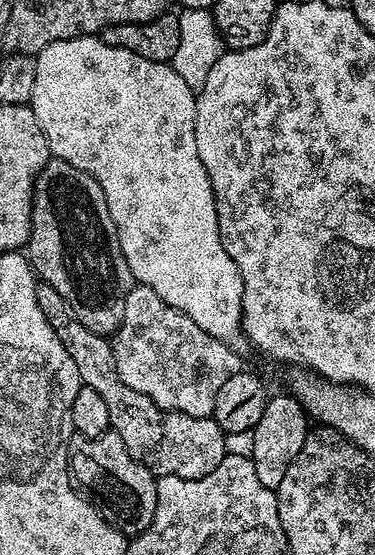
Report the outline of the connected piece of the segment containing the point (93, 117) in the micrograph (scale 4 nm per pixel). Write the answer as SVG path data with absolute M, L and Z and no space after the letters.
M77 36L71 40L61 40L60 42L52 42L43 52L37 53L36 56L36 86L32 86L32 98L29 103L34 109L36 118L40 122L40 126L44 130L44 134L48 138L48 146L51 153L57 159L68 162L72 166L76 166L76 170L84 170L91 176L100 186L100 190L104 190L104 198L108 202L108 214L112 214L112 222L116 226L116 234L120 238L120 250L124 254L124 258L128 262L128 266L132 270L135 281L144 286L148 286L152 290L156 290L156 294L160 294L160 298L164 298L164 302L168 302L168 306L172 306L176 310L180 310L184 314L188 314L188 318L192 318L192 322L196 322L196 326L200 326L200 330L204 330L208 334L212 334L212 338L216 338L220 342L231 346L238 346L241 340L244 340L242 330L242 279L240 278L240 270L236 266L236 262L232 262L232 258L228 258L228 250L224 250L224 242L220 238L220 226L216 218L216 202L212 194L212 182L208 182L208 170L204 170L204 162L200 162L200 158L196 154L196 134L194 133L194 123L196 122L196 92L195 89L188 86L188 82L184 82L184 78L180 78L180 74L176 74L176 70L169 64L160 62L152 62L148 58L140 58L140 54L132 54L132 50L120 50L113 48L104 43L98 36Z

